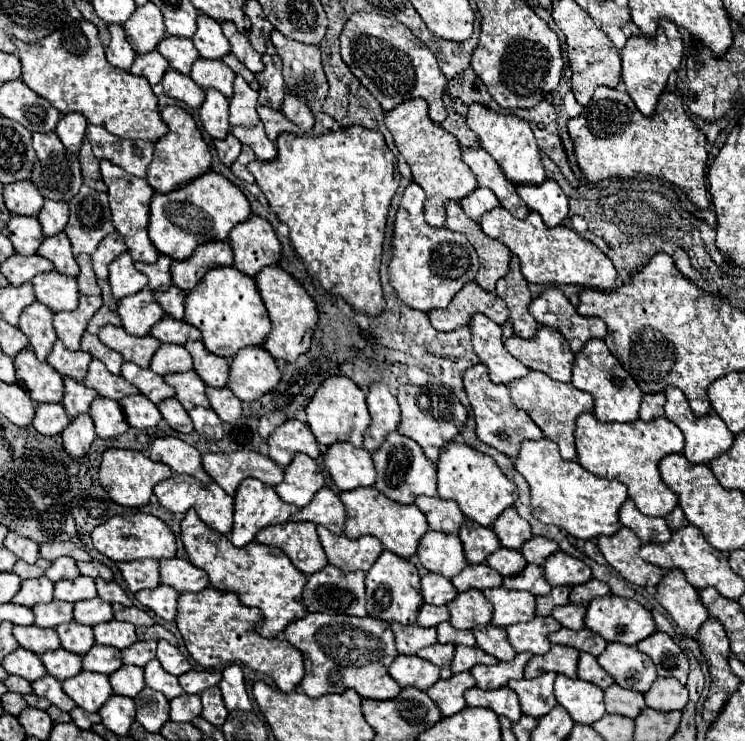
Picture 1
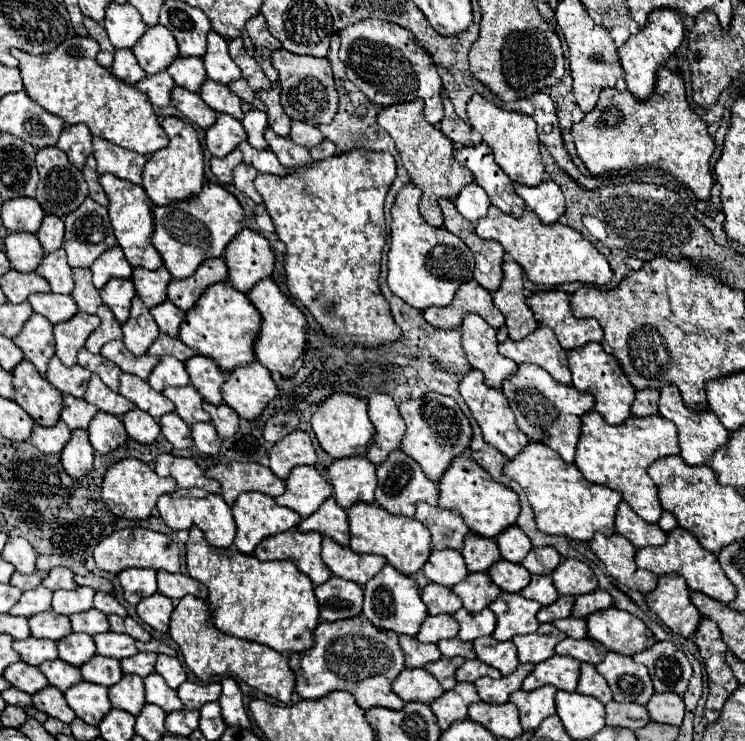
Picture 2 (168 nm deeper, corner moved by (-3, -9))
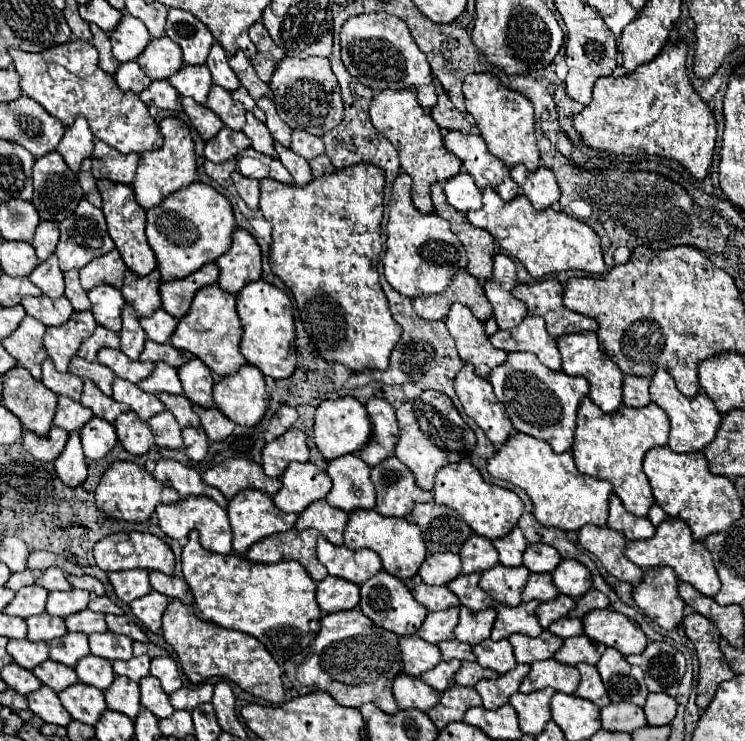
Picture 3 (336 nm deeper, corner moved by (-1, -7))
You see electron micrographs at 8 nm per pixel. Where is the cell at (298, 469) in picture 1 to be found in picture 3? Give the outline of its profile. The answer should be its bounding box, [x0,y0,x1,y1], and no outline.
[273,462,331,514]

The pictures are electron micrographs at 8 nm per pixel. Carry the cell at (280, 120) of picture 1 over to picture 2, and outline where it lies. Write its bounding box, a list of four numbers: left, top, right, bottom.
[265,128,313,170]

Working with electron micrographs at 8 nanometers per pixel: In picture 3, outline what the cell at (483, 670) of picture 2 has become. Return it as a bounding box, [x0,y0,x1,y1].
[455,662,499,686]

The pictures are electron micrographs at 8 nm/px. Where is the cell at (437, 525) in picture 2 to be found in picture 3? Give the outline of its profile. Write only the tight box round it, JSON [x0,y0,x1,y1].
[405,504,471,552]

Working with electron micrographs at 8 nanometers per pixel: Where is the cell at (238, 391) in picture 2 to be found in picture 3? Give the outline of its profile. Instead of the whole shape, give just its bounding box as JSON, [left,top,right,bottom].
[213,364,269,426]

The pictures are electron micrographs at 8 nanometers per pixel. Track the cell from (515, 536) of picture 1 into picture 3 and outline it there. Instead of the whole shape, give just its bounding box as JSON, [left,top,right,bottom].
[493,526,527,566]

